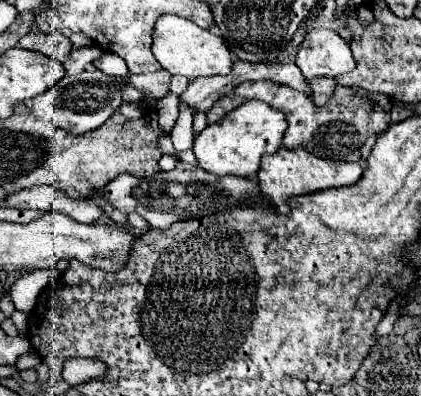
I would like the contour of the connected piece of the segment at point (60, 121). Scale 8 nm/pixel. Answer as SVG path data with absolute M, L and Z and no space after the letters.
M86 70L78 76L64 76L60 84L48 88L40 96L26 102L32 108L32 114L44 122L52 122L52 126L62 128L70 134L86 134L102 126L118 108L122 106L122 86L128 76L108 76L100 70Z

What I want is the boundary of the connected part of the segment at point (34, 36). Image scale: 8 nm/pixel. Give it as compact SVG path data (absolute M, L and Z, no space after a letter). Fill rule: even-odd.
M30 32L26 34L24 38L20 38L18 42L24 50L32 50L32 52L40 52L40 54L46 54L48 58L52 60L58 60L58 62L64 62L68 56L70 56L70 50L72 50L72 42L70 38L66 38L64 34L44 34L44 32Z

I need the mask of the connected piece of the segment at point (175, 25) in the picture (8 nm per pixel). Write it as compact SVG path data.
M160 16L154 30L152 54L164 70L168 70L170 74L186 76L188 80L194 80L198 76L228 74L232 70L232 60L228 56L224 40L220 36L214 36L210 30L204 30L180 16Z

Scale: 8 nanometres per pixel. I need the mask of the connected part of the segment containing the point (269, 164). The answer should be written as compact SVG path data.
M280 148L272 156L264 156L262 168L258 172L258 184L262 194L266 196L268 202L282 214L290 214L290 198L302 196L302 194L312 194L318 190L328 190L328 188L340 188L340 186L352 186L362 178L362 166L352 164L352 162L330 162L322 158L314 158L306 150L286 150Z

